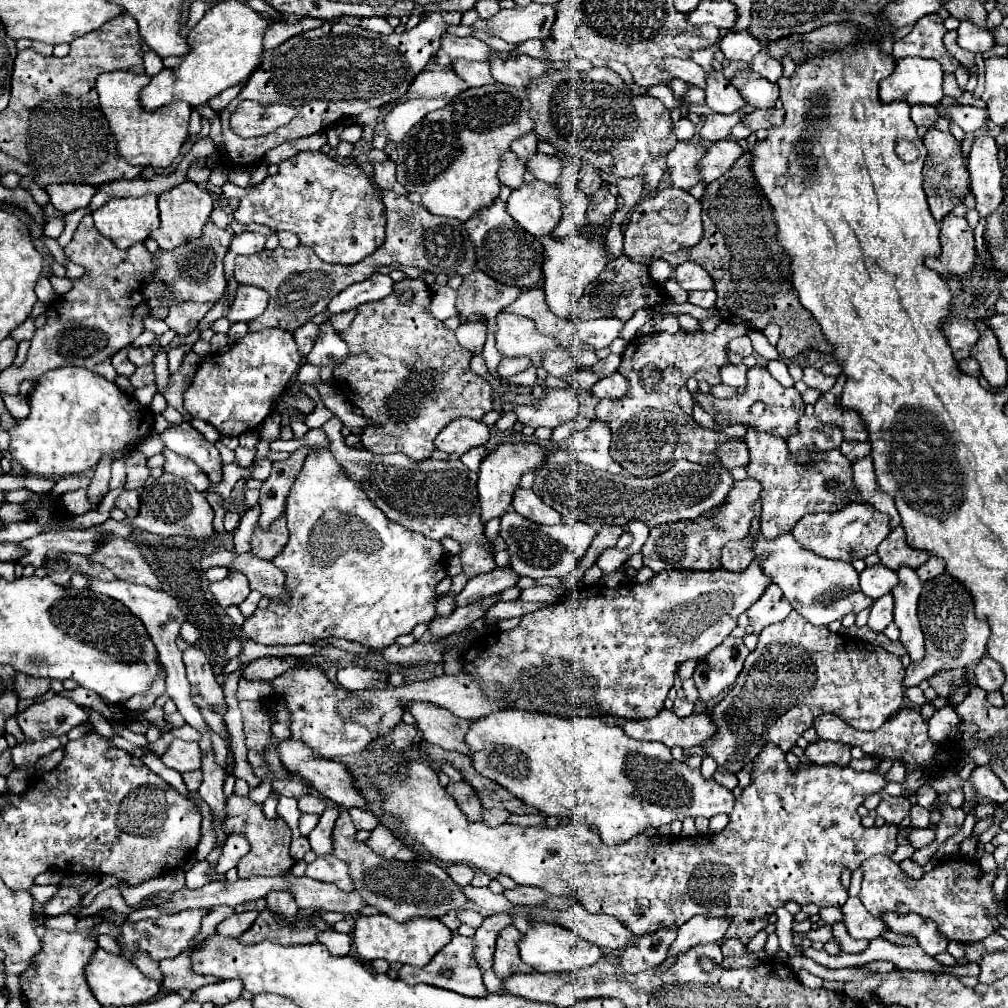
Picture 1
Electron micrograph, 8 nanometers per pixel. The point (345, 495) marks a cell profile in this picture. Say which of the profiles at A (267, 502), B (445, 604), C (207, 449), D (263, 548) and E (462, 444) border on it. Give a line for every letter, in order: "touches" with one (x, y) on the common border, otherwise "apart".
A: touches (294, 482)
B: touches (435, 605)
C: apart
D: touches (286, 542)
E: apart

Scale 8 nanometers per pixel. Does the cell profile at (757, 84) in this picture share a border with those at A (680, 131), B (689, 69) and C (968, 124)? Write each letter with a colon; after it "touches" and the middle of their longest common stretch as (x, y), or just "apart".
A: apart
B: apart
C: apart

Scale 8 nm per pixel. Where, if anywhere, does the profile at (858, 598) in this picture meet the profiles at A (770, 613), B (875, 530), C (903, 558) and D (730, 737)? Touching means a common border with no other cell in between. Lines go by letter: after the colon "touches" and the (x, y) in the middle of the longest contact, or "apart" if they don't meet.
A: touches (783, 594)
B: touches (814, 552)
C: apart
D: touches (807, 619)

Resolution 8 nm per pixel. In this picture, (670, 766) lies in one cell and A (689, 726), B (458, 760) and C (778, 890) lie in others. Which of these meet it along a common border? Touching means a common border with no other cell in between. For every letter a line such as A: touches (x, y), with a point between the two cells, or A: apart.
A: touches (629, 735)
B: touches (502, 786)
C: touches (620, 842)

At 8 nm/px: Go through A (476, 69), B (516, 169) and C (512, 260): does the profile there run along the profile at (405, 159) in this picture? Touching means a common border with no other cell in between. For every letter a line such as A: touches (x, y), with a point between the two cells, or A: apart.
A: touches (482, 85)
B: touches (500, 166)
C: touches (480, 209)

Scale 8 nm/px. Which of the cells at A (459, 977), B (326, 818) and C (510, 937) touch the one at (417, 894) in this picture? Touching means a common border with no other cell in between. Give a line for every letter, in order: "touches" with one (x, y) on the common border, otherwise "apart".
A: apart
B: touches (333, 825)
C: apart

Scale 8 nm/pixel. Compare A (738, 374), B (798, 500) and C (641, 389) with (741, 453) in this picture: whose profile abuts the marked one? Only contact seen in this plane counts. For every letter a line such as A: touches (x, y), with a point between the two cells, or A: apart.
A: apart
B: touches (748, 453)
C: touches (721, 448)

